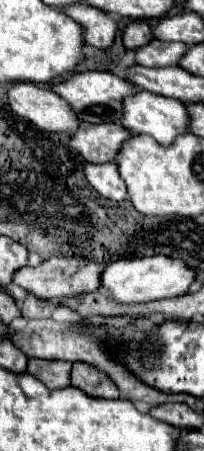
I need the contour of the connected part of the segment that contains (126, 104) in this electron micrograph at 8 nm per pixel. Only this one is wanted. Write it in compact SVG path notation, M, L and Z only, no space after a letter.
M135 92L131 96L123 98L123 114L121 124L133 132L133 134L149 134L159 144L171 144L179 134L187 132L187 108L185 104L179 104L179 100L167 100L165 96L155 96L151 92Z

